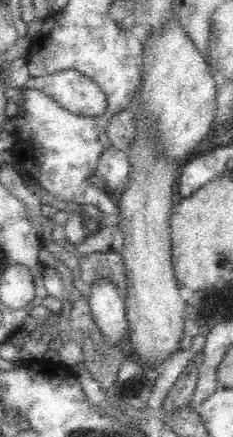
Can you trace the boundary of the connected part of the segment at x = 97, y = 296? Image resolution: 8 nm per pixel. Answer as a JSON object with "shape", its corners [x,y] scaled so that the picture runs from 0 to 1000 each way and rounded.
{"shape":[[[425,645],[391,657],[378,680],[408,744],[468,787],[502,787],[549,764],[536,686],[485,645]]]}

